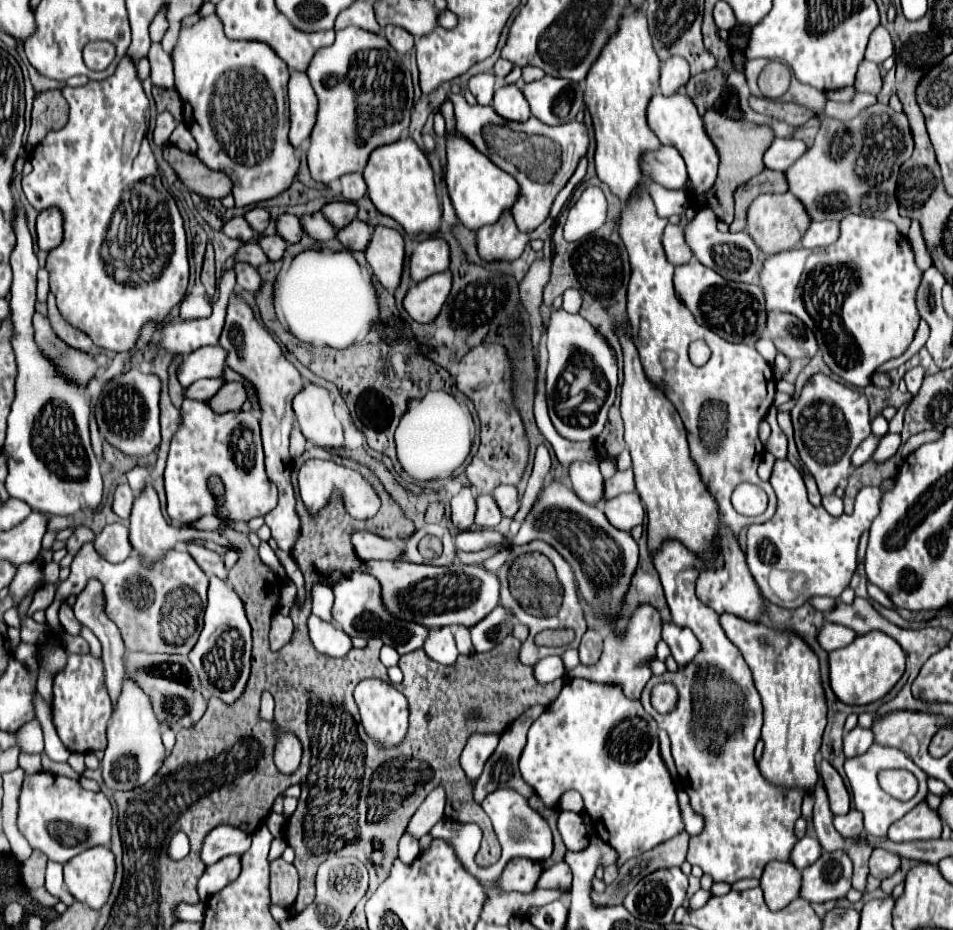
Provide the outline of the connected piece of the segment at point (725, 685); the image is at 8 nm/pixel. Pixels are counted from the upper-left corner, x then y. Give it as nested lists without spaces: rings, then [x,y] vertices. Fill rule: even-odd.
[[[663,540],[663,544],[653,552],[653,566],[661,578],[667,604],[671,608],[673,622],[677,626],[687,626],[695,632],[697,640],[701,642],[701,652],[695,660],[683,666],[679,672],[667,672],[663,676],[653,676],[641,694],[641,704],[645,712],[649,712],[661,730],[667,730],[671,738],[671,750],[675,764],[679,768],[681,784],[691,798],[691,806],[705,816],[705,830],[699,836],[691,838],[687,862],[701,866],[705,874],[711,874],[715,882],[737,882],[741,878],[761,878],[763,868],[771,860],[789,860],[793,846],[797,844],[795,836],[795,822],[801,816],[801,792],[799,788],[785,788],[773,784],[763,778],[759,772],[759,764],[753,756],[755,744],[759,742],[759,730],[763,726],[763,704],[761,696],[755,688],[751,670],[743,660],[739,648],[731,644],[725,636],[719,623],[719,615],[708,606],[701,604],[695,596],[695,582],[699,572],[705,566],[705,560],[683,546],[679,540]],[[659,682],[675,684],[679,698],[671,712],[659,714],[651,706],[651,690]]]

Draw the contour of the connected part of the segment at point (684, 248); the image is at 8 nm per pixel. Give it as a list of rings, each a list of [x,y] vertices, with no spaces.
[[[667,224],[665,232],[663,232],[663,248],[667,254],[667,260],[673,266],[681,266],[681,264],[689,264],[695,256],[691,252],[691,248],[685,242],[685,232],[683,226],[673,226]]]

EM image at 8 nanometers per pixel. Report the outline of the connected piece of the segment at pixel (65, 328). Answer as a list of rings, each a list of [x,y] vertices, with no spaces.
[[[49,294],[49,298],[47,298],[47,306],[49,306],[49,322],[51,322],[53,332],[55,332],[67,346],[89,354],[89,352],[95,348],[93,342],[91,342],[91,338],[89,338],[87,334],[83,334],[83,332],[77,332],[75,328],[71,328],[71,326],[59,316],[59,310],[57,310],[57,306],[55,306],[55,296],[53,296],[53,294]]]

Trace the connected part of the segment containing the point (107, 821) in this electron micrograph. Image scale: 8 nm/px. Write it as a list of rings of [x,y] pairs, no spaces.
[[[37,772],[25,776],[19,796],[19,830],[25,834],[33,850],[41,850],[49,860],[65,864],[73,856],[95,846],[111,844],[113,804],[103,792],[89,792],[77,780]]]

